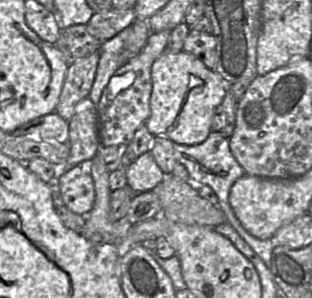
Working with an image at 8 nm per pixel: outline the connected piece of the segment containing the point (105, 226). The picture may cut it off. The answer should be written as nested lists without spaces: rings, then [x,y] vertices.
[[[99,151],[85,167],[94,182],[95,201],[93,208],[85,216],[85,226],[81,235],[93,243],[120,243],[132,225],[126,218],[115,223],[109,220],[111,195],[109,172]]]

